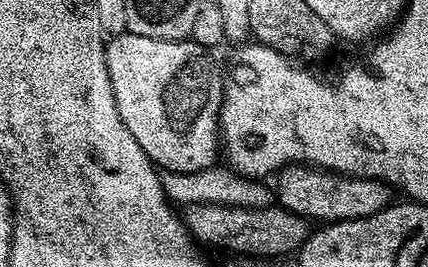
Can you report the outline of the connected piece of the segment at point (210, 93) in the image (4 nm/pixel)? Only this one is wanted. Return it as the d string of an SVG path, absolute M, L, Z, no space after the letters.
M115 34L106 43L106 63L108 64L108 80L112 80L112 96L116 96L116 108L120 112L120 120L136 136L136 144L144 148L144 152L150 157L151 162L163 171L171 170L172 172L200 172L210 166L215 165L220 158L220 119L222 116L222 84L224 81L223 67L218 67L214 63L214 58L207 47L196 44L192 40L179 40L169 42L168 40L156 40L148 36L139 34Z

